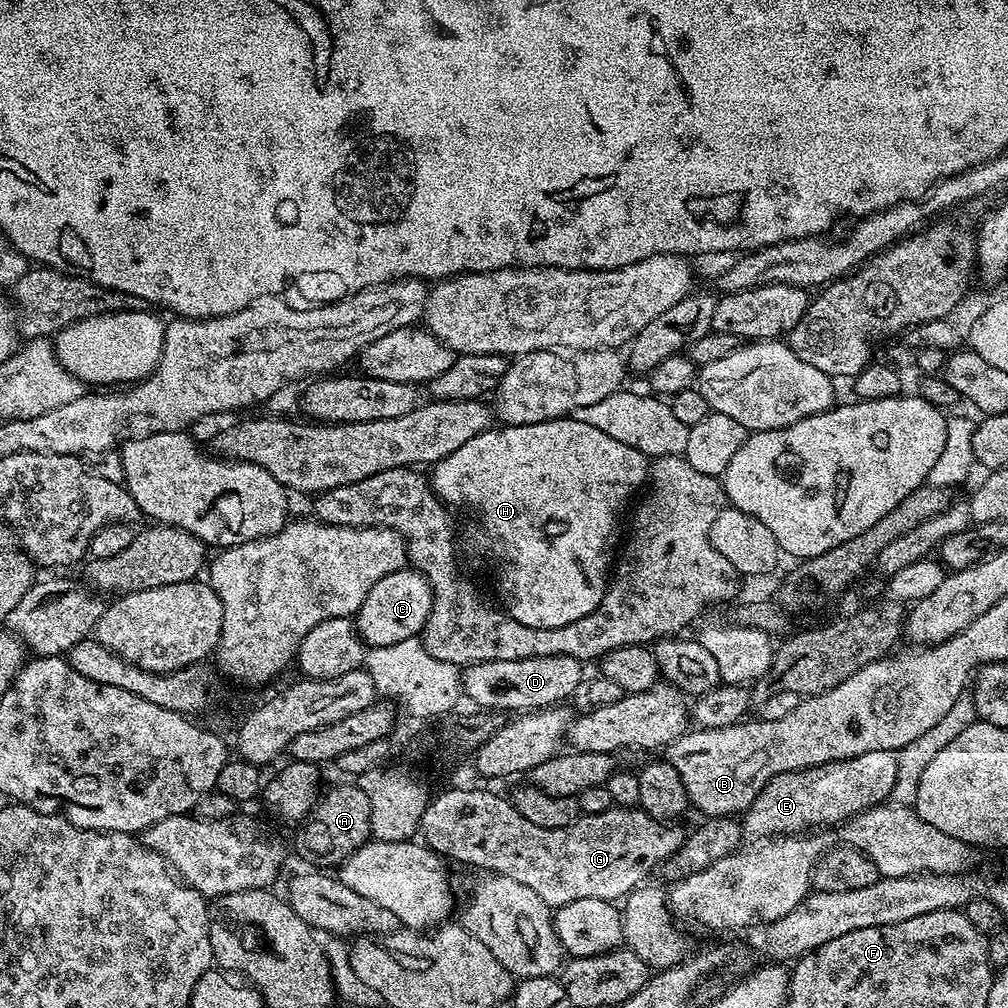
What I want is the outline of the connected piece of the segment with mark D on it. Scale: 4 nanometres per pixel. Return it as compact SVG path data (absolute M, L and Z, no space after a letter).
M569 656L522 658L514 662L478 662L469 664L462 672L462 692L484 710L505 708L508 714L519 714L538 708L563 705L581 691L585 683L585 665Z

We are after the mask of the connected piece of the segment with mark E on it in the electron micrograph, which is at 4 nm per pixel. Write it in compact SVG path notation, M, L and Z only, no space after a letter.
M871 752L854 758L826 762L822 766L794 770L770 778L770 782L754 798L742 816L745 833L756 838L777 834L804 834L815 824L843 825L867 808L875 808L887 801L898 778L895 752Z

